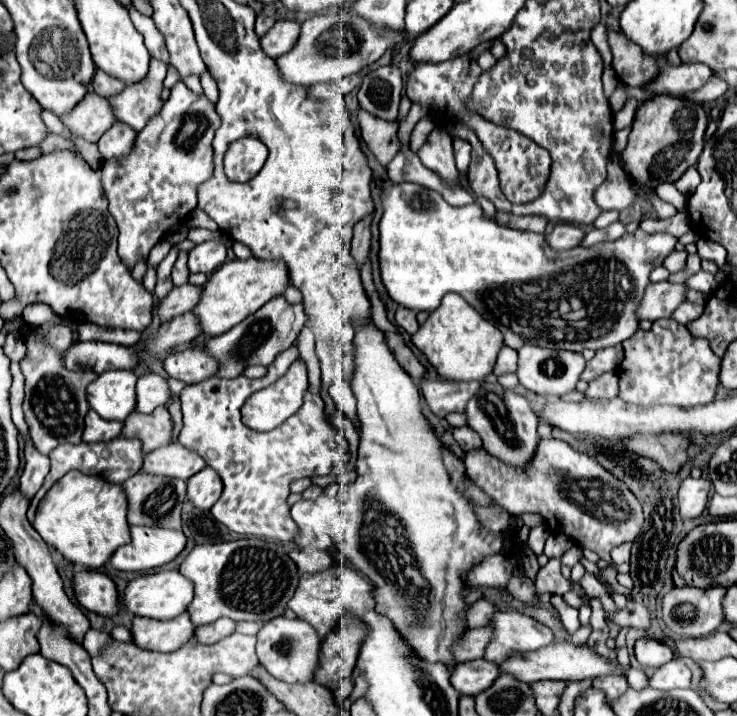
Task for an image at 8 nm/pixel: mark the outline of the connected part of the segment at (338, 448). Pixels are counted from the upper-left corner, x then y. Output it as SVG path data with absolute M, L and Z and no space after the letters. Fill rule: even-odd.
M274 360L268 367L266 376L258 378L258 380L250 380L246 376L238 376L236 380L208 378L200 384L186 386L184 392L180 394L184 426L180 430L178 442L184 448L190 448L196 454L200 454L204 458L206 466L214 468L222 478L224 492L210 510L218 522L222 522L232 532L246 534L246 536L264 536L264 538L272 538L272 540L294 540L298 536L298 526L294 524L294 520L290 516L290 506L286 504L286 498L290 494L290 488L288 488L290 482L296 478L304 478L304 476L308 476L308 478L310 476L328 476L328 474L338 476L346 470L346 464L350 462L352 454L350 454L346 436L338 436L338 428L326 420L324 400L312 392L308 392L304 396L304 404L294 416L290 416L282 426L278 426L270 432L256 432L242 424L242 420L240 420L242 404L256 390L266 388L283 376L280 371L275 372L275 368L278 367L280 370L280 366L279 361L278 364L275 364Z

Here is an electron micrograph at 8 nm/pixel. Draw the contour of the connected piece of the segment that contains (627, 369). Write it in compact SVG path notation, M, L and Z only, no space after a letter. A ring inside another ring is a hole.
M656 320L650 330L638 330L624 344L624 360L618 366L618 398L630 404L656 406L670 404L692 408L710 404L718 388L720 358L712 352L708 340L694 338L686 326L676 320Z

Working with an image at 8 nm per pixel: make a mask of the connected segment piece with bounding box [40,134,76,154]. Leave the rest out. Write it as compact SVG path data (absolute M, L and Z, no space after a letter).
M50 134L50 136L40 144L40 148L42 148L42 152L44 152L44 154L54 152L54 150L66 150L66 148L76 150L76 148L74 148L74 144L70 144L66 138L62 138L62 136L54 136L54 134Z

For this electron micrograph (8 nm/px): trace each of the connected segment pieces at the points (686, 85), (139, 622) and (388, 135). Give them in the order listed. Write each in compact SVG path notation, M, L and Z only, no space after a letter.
M656 60L656 62L660 66L660 76L646 86L648 90L654 92L670 92L670 94L692 92L698 90L710 78L710 68L704 64L670 66L666 60Z
M188 612L172 620L152 620L136 616L132 624L134 644L144 650L158 650L158 652L172 652L182 648L194 636L194 624Z
M358 112L360 130L366 146L376 156L376 160L386 166L398 152L400 152L400 138L398 138L398 124L388 124L376 116L368 116L368 112Z

